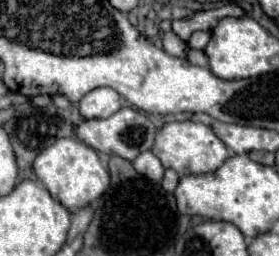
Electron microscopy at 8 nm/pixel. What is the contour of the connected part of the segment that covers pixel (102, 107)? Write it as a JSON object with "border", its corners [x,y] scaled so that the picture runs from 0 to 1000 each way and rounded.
{"border":[[[348,340],[283,395],[283,434],[305,465],[398,457],[419,426],[434,426],[434,371],[391,340]]]}

